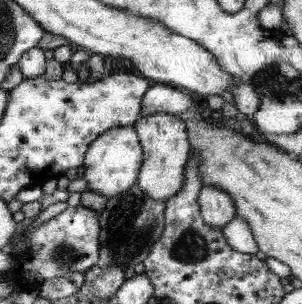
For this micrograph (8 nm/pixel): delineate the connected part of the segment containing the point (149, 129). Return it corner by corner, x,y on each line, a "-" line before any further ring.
154,114
139,118
133,125
143,148
143,161
138,173
137,186
148,198
166,201
174,198
184,186
184,171
191,144
188,124
172,114

